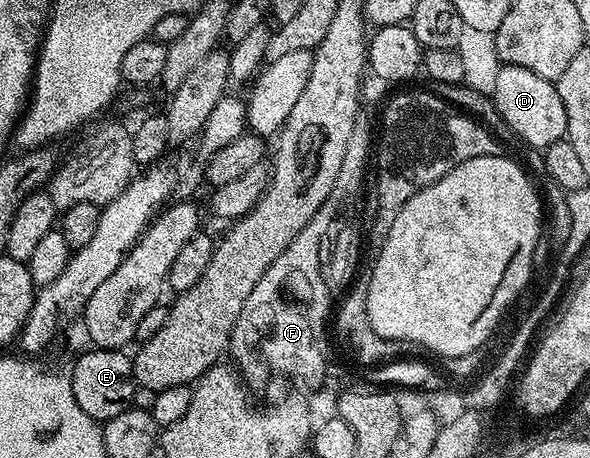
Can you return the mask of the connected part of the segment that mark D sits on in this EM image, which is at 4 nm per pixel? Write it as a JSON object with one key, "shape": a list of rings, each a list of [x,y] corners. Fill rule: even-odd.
{"shape":[[[506,64],[497,69],[490,95],[498,114],[502,114],[516,137],[527,147],[550,147],[554,142],[565,139],[568,131],[566,106],[562,106],[562,98],[558,98],[555,83],[538,78],[534,70],[526,70],[522,66]]]}

